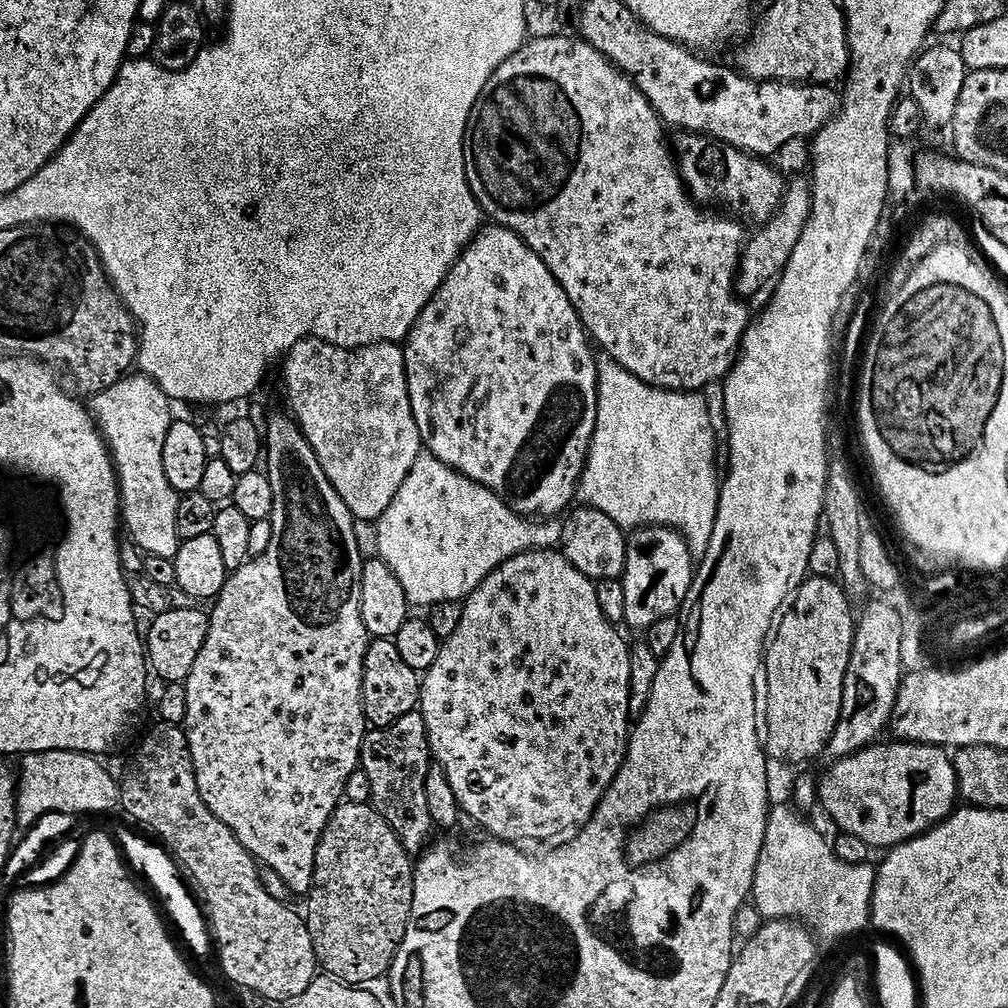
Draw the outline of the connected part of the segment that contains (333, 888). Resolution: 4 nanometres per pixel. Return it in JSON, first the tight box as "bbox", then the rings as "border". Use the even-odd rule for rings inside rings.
{"bbox":[318,802,414,986],"border":[[[341,802],[336,807],[336,813],[330,818],[330,822],[326,826],[322,837],[322,856],[328,860],[332,860],[332,873],[328,876],[328,892],[332,895],[332,901],[328,904],[328,917],[324,920],[324,933],[319,933],[318,948],[322,953],[322,964],[328,967],[329,977],[335,978],[337,981],[353,986],[368,986],[371,985],[371,980],[376,980],[379,976],[387,977],[392,967],[392,962],[396,958],[396,953],[400,951],[404,935],[407,934],[410,927],[410,921],[413,919],[412,914],[412,894],[414,891],[414,864],[408,853],[404,851],[399,840],[396,839],[396,834],[391,826],[380,817],[379,812],[371,803],[365,804],[348,804]]]}

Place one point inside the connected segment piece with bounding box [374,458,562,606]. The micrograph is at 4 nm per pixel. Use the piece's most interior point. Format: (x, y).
(443, 535)

